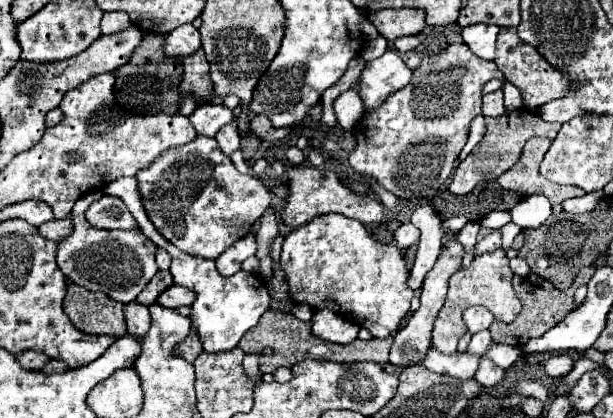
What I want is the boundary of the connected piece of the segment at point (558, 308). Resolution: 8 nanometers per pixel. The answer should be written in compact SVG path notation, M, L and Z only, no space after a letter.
M594 266L584 267L578 272L578 276L574 278L574 284L568 290L557 290L554 288L549 291L538 286L532 286L526 278L516 276L514 278L514 290L516 290L516 296L522 302L522 312L510 324L494 320L494 324L488 328L490 334L492 334L492 340L498 342L498 344L522 346L530 338L540 338L544 332L548 332L548 328L554 328L566 314L570 314L574 310L574 290L577 290L581 285L587 285L592 274L594 274Z

